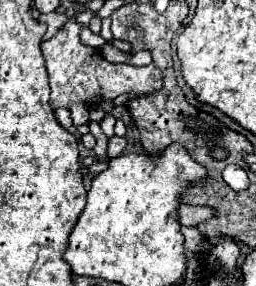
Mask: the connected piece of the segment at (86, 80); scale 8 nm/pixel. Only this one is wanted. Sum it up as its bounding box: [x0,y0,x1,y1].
[41,20,163,110]

